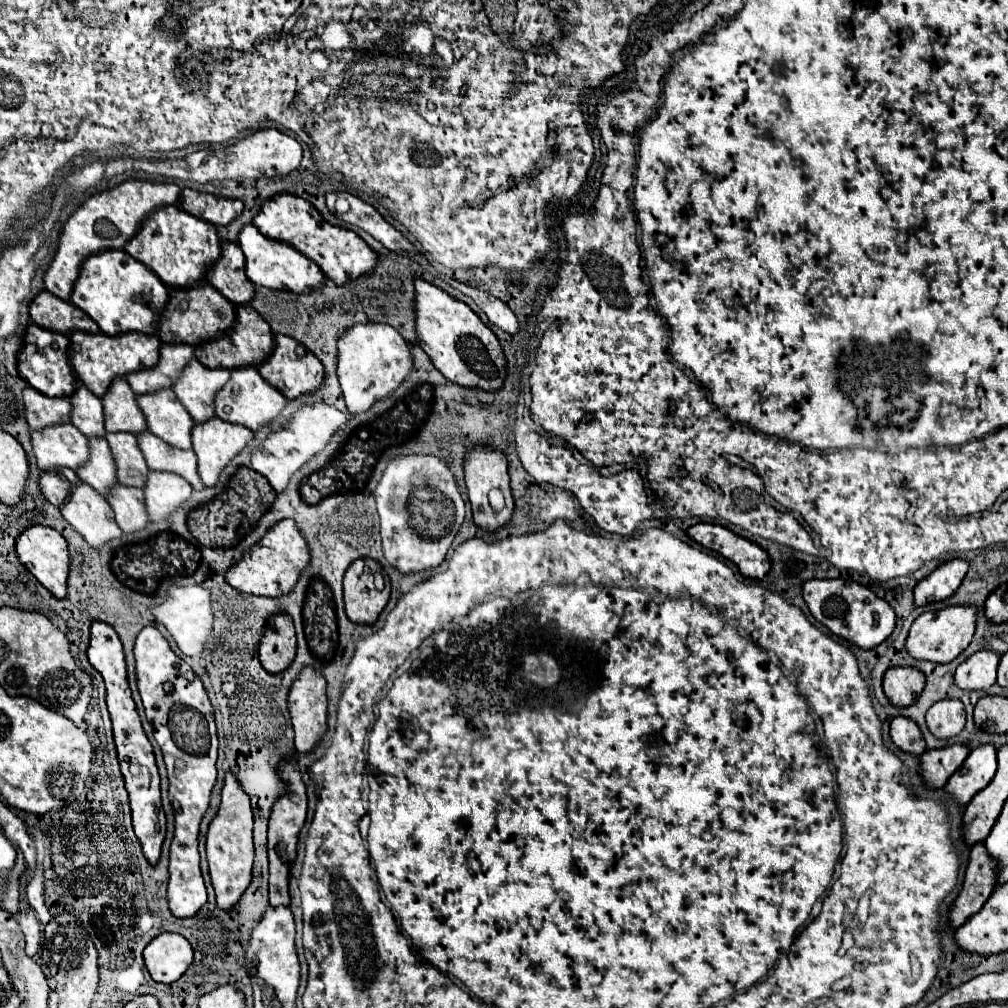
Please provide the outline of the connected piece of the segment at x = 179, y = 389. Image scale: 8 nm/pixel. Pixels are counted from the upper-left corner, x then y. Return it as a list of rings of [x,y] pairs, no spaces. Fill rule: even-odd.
[[[194,358],[184,366],[182,376],[172,384],[172,390],[194,422],[204,422],[214,416],[214,396],[228,378],[230,372],[226,368],[204,368],[204,364]]]

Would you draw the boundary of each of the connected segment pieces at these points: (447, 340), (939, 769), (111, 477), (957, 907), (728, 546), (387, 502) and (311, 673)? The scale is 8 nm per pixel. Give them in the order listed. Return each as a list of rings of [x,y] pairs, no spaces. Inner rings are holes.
[[[416,278],[414,280],[414,320],[416,336],[432,364],[452,382],[468,388],[496,392],[506,378],[506,360],[494,332],[460,300],[452,298],[442,288]]]
[[[952,744],[938,750],[926,750],[920,756],[922,776],[928,788],[942,788],[948,778],[962,766],[970,748],[966,744]]]
[[[92,436],[88,438],[88,448],[90,448],[88,464],[82,464],[76,470],[76,474],[80,476],[82,482],[90,484],[92,488],[96,488],[100,494],[106,496],[106,492],[118,484],[116,466],[108,442],[104,436]]]
[[[984,842],[974,844],[966,868],[964,886],[950,910],[950,922],[954,928],[960,928],[972,914],[980,912],[980,908],[996,888],[996,876],[998,876],[998,864],[988,854]]]
[[[696,524],[688,530],[688,536],[702,544],[704,548],[710,548],[724,558],[732,560],[740,572],[746,578],[760,580],[770,570],[770,556],[764,548],[760,548],[756,542],[750,542],[732,530],[720,526],[720,524]]]
[[[434,454],[396,456],[388,462],[374,498],[382,522],[380,534],[386,560],[400,572],[436,568],[464,520],[464,500],[446,462]]]
[[[304,666],[288,692],[288,710],[296,732],[296,752],[308,752],[326,732],[326,680],[320,670]]]

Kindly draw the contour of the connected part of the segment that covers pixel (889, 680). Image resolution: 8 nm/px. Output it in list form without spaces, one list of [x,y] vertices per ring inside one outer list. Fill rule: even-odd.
[[[894,666],[884,674],[884,692],[896,706],[910,706],[924,690],[924,674],[910,666]]]

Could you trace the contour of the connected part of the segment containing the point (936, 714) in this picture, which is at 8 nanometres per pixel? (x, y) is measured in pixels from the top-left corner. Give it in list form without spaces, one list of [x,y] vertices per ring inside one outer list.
[[[944,698],[930,706],[926,722],[936,738],[952,738],[964,728],[964,704],[956,698]]]

